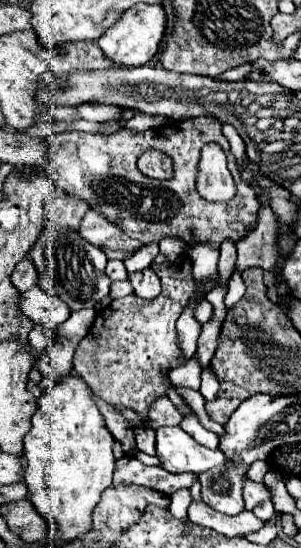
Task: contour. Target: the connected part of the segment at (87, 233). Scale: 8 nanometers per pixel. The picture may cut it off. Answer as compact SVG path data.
M89 209L87 215L83 217L83 223L79 227L83 239L87 239L91 245L99 247L105 251L109 259L117 259L119 251L137 251L143 247L143 243L135 243L129 235L123 235L115 223L105 219L105 215L99 215L99 211Z

